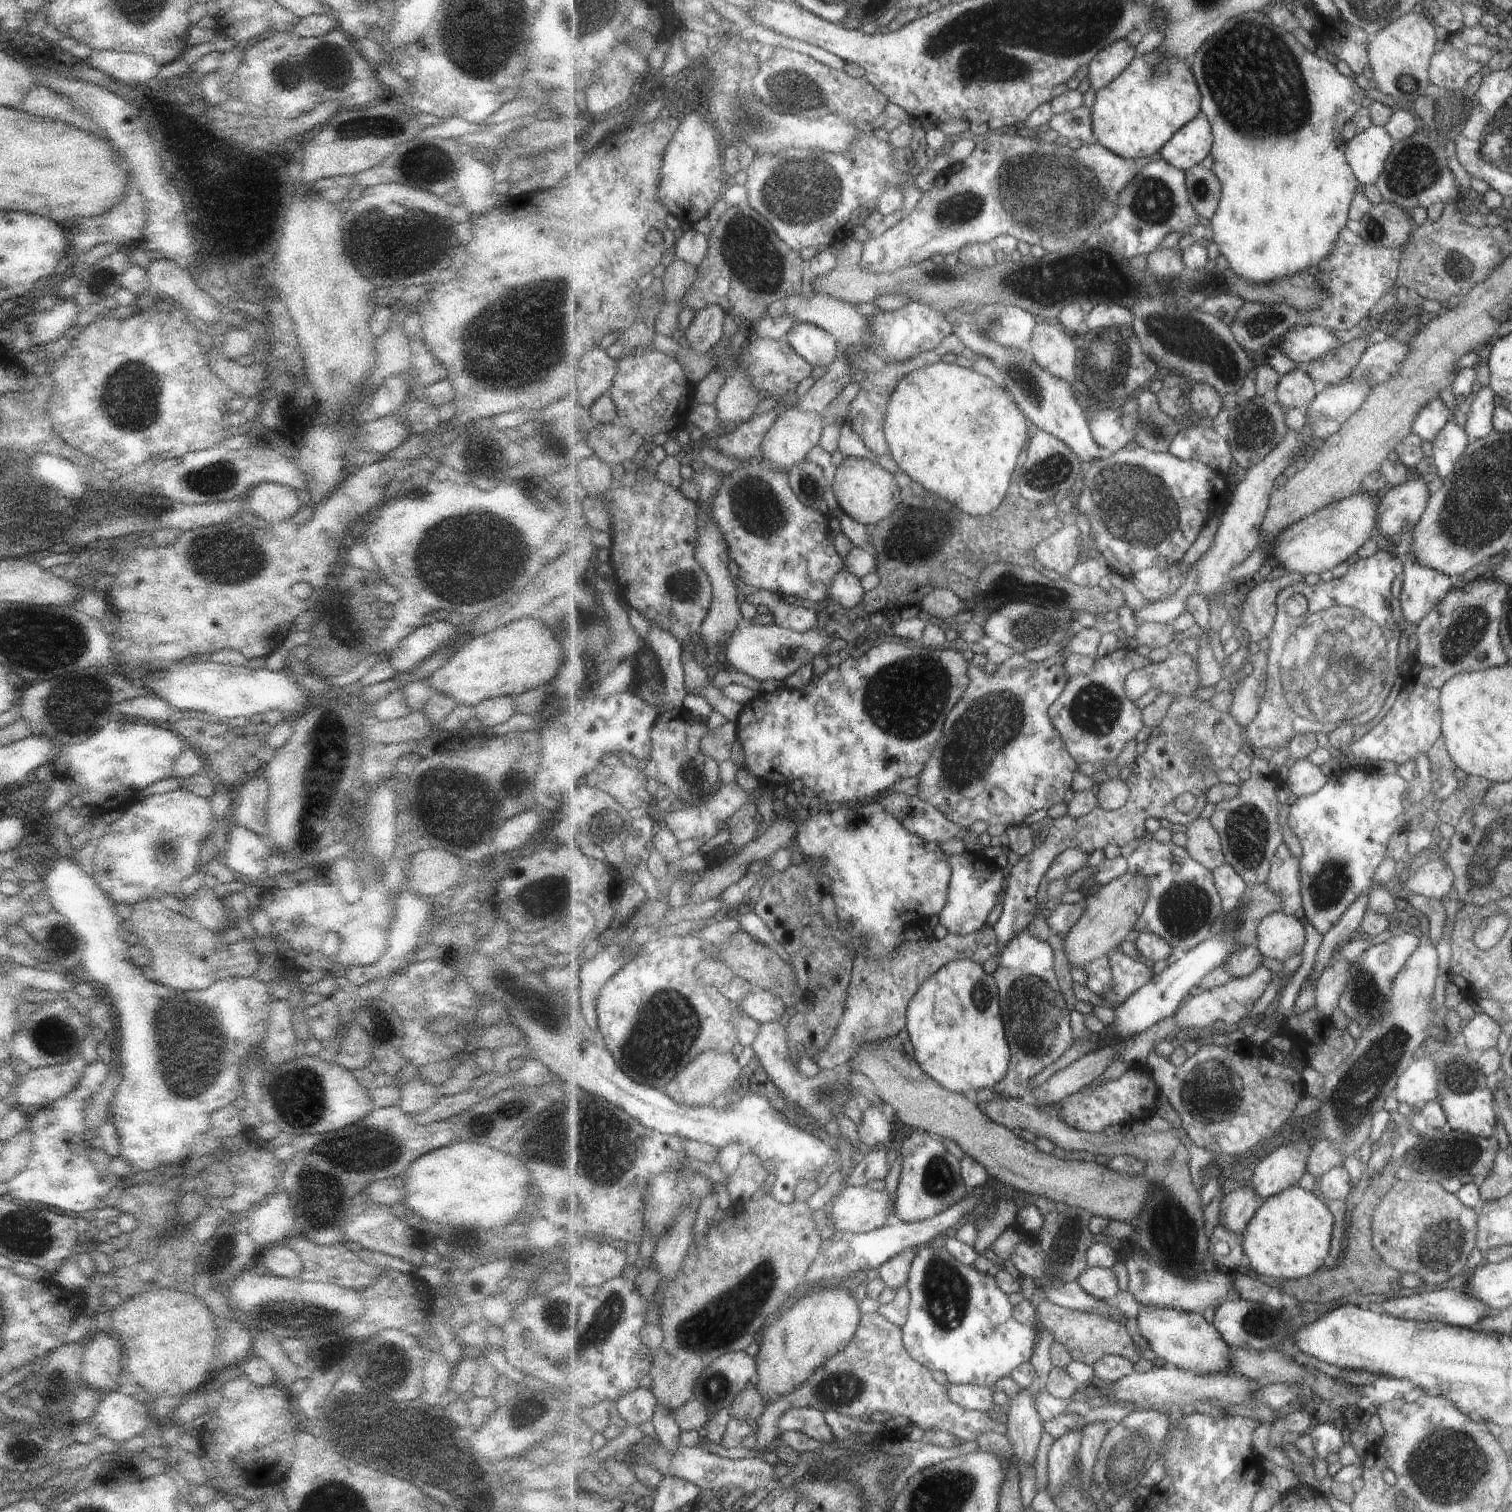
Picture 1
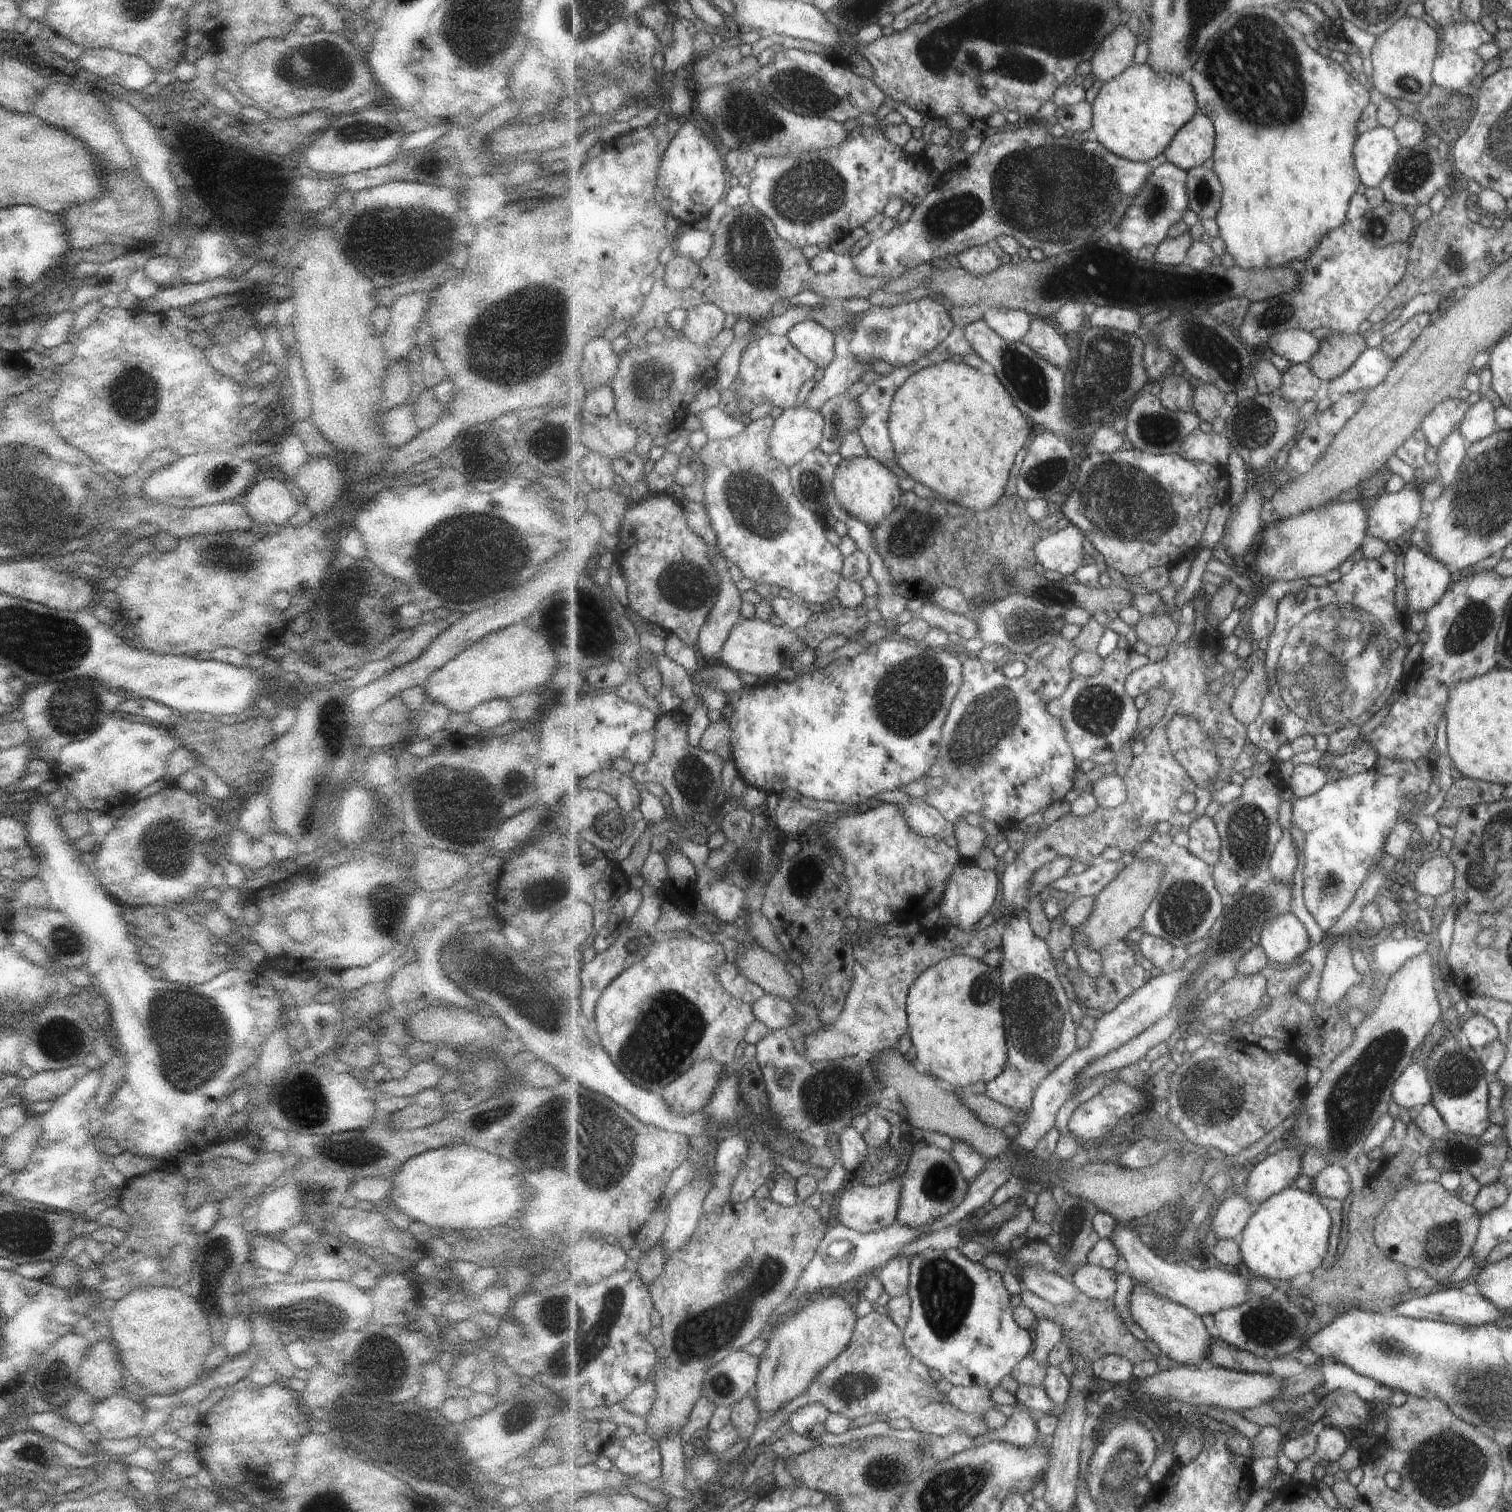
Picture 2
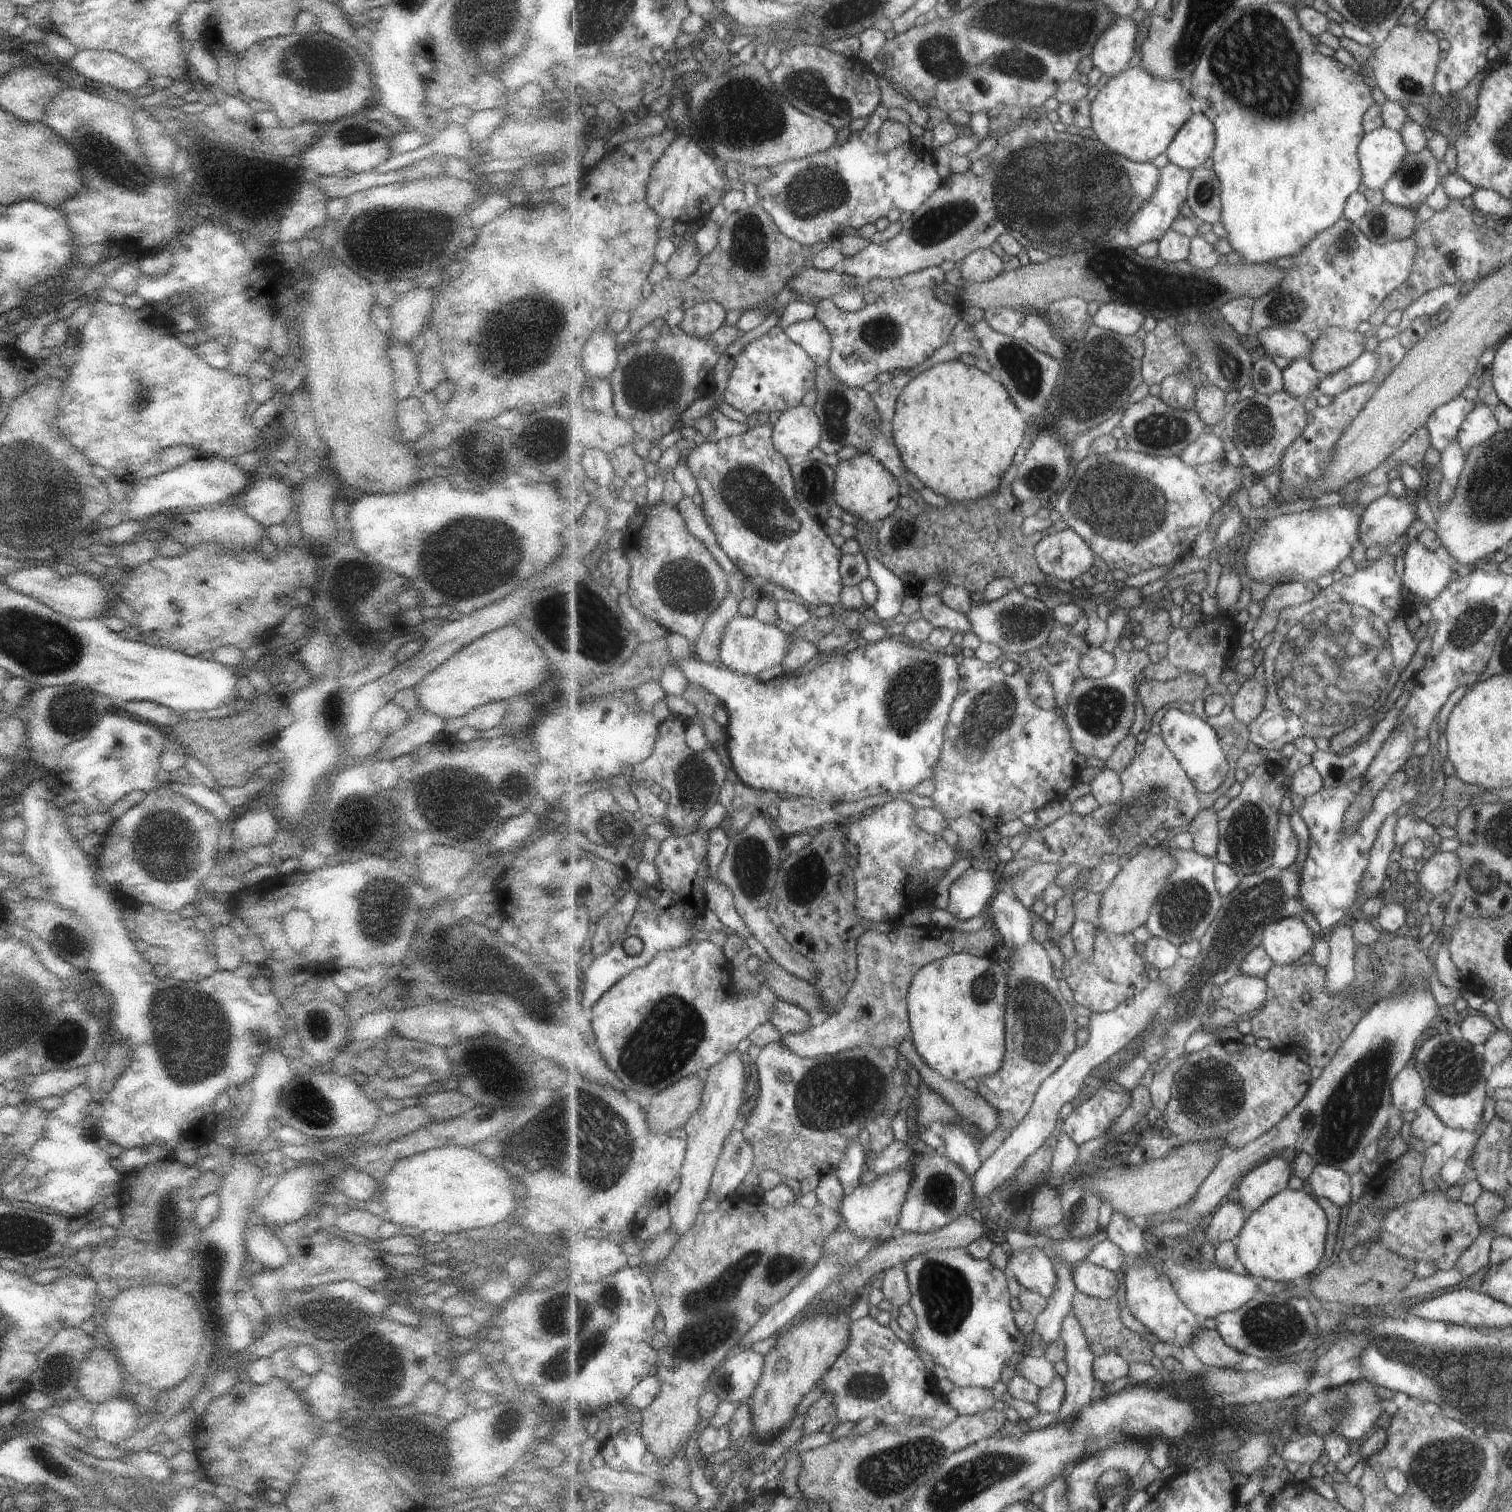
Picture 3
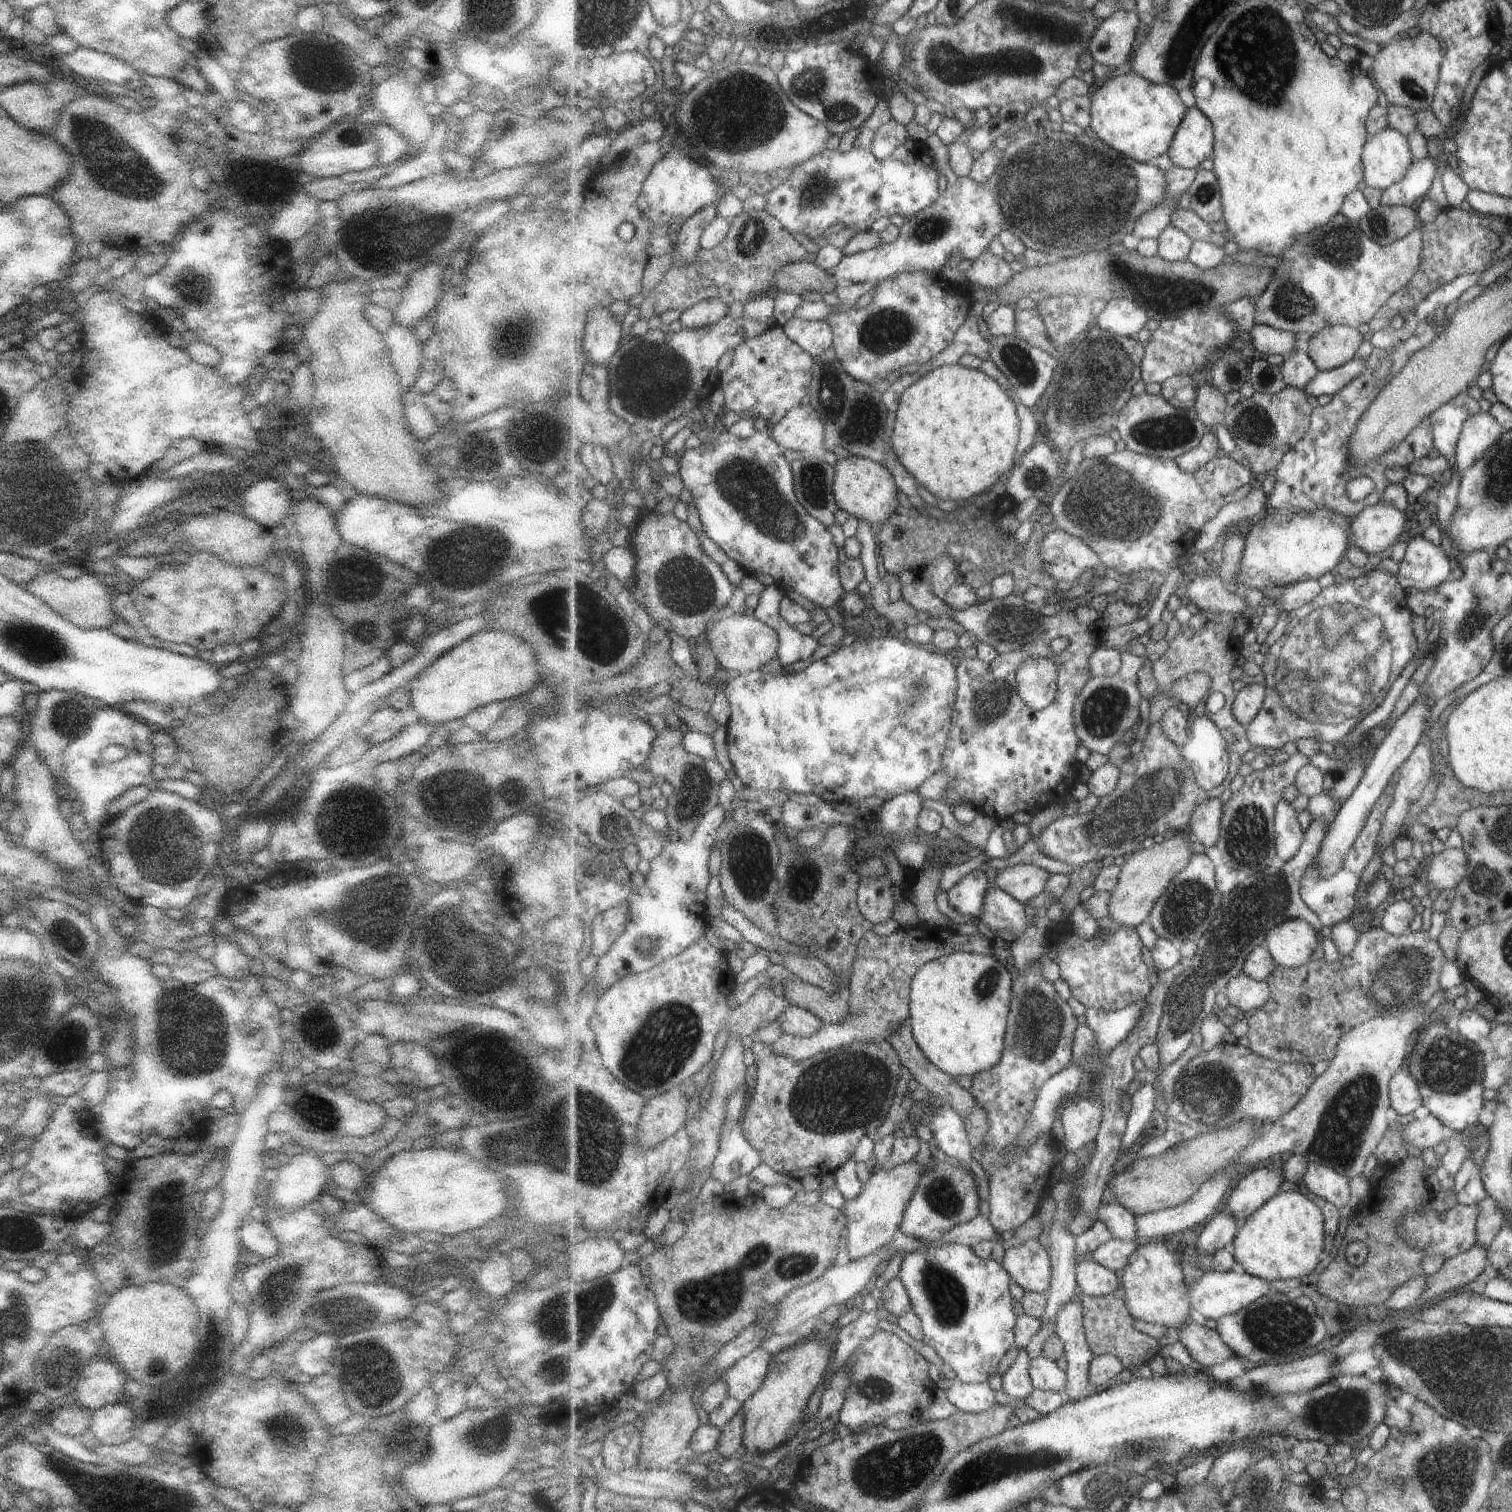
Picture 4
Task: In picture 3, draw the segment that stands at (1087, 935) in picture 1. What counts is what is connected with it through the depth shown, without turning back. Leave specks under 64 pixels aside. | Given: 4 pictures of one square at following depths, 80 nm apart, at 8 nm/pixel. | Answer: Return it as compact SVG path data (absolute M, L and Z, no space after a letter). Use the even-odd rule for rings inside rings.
M1147 846L1137 856L1129 858L1117 878L1113 880L1113 884L1101 894L1099 916L1093 920L1097 928L1095 938L1099 938L1099 934L1105 934L1105 932L1109 934L1132 933L1139 926L1144 926L1149 919L1149 910L1160 899L1169 876L1173 874L1177 866L1179 866L1179 860L1173 854L1171 847L1151 848Z

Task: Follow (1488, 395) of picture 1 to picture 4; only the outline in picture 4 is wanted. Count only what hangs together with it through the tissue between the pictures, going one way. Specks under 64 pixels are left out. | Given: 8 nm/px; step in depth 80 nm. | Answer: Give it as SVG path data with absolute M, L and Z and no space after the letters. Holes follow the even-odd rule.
M1479 410L1469 416L1458 440L1455 458L1452 461L1454 468L1460 473L1465 472L1494 442L1497 442L1503 431L1488 412Z

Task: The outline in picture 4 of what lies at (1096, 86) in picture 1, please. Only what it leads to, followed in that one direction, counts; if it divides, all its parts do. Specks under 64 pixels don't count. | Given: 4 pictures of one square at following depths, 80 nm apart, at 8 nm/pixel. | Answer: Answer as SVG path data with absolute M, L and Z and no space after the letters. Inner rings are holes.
M1119 9L1097 27L1089 41L1089 51L1093 60L1114 69L1127 62L1139 30L1137 13L1137 10Z

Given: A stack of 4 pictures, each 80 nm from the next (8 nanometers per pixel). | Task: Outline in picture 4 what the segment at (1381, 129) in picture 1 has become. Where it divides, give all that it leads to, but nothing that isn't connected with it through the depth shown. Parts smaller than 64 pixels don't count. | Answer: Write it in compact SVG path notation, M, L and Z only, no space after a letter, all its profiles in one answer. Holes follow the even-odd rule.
M1391 126L1368 139L1362 156L1364 183L1382 191L1400 183L1415 160L1408 136Z

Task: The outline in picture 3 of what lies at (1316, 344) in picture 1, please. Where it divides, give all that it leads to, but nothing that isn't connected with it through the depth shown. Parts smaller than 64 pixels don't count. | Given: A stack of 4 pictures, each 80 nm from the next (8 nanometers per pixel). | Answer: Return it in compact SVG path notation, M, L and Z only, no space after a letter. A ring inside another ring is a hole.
M1283 327L1269 328L1259 332L1257 338L1267 355L1279 355L1293 359L1309 356L1312 342L1302 332Z

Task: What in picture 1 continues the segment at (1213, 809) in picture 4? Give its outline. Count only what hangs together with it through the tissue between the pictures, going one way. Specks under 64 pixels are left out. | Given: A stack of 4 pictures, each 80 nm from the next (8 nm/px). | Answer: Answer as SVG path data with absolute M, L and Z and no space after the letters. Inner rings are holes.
M1200 817L1185 829L1189 854L1209 870L1214 871L1226 862L1222 838L1210 819Z

